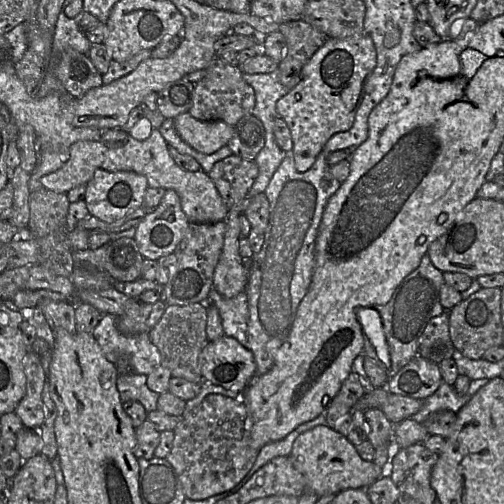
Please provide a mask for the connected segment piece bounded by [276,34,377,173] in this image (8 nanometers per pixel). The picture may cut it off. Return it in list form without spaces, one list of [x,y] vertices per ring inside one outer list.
[[[368,34],[328,39],[303,66],[299,83],[277,101],[277,115],[285,121],[291,133],[291,154],[298,172],[303,173],[311,168],[334,134],[352,127],[364,82],[376,62],[376,49]]]

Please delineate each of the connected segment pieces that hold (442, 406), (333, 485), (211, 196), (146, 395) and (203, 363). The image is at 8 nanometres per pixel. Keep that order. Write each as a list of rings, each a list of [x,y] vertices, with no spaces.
[[[486,378],[471,380],[467,392],[463,395],[458,395],[454,391],[453,385],[442,381],[439,388],[431,396],[423,400],[421,409],[410,418],[423,423],[432,413],[437,411],[449,410],[457,414],[478,389],[488,382],[489,380]]]
[[[319,425],[300,434],[290,455],[296,470],[305,480],[305,491],[321,496],[338,494],[346,489],[367,488],[381,477],[382,471],[373,461],[362,459],[346,436],[327,425]]]
[[[121,128],[103,131],[98,141],[80,140],[70,146],[70,157],[57,171],[41,177],[43,187],[57,193],[86,185],[97,169],[110,172],[133,171],[147,178],[148,186],[174,190],[180,197],[182,210],[190,223],[216,223],[225,221],[229,209],[222,201],[213,181],[204,171],[191,172],[181,168],[172,158],[169,145],[158,129],[153,129],[145,140],[137,140]]]
[[[128,373],[119,375],[117,389],[122,403],[129,400],[140,402],[148,412],[157,410],[159,394],[147,386],[147,375]]]
[[[225,335],[208,343],[199,364],[206,381],[238,394],[244,393],[257,369],[253,353]]]

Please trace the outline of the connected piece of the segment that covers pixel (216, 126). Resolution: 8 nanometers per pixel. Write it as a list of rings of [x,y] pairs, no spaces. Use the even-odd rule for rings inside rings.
[[[188,112],[180,114],[174,126],[184,142],[203,154],[212,154],[226,146],[233,135],[233,127],[223,121],[200,121]]]

